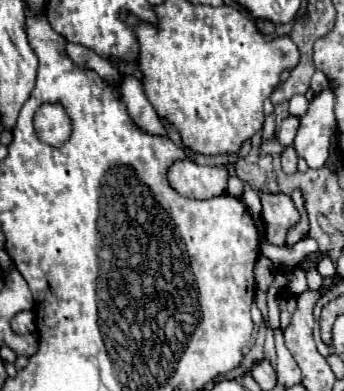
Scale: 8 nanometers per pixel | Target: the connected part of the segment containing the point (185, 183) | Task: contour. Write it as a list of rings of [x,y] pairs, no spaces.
[[[176,160],[168,168],[170,186],[186,198],[214,198],[226,194],[228,170],[224,166],[200,166],[192,160]]]

